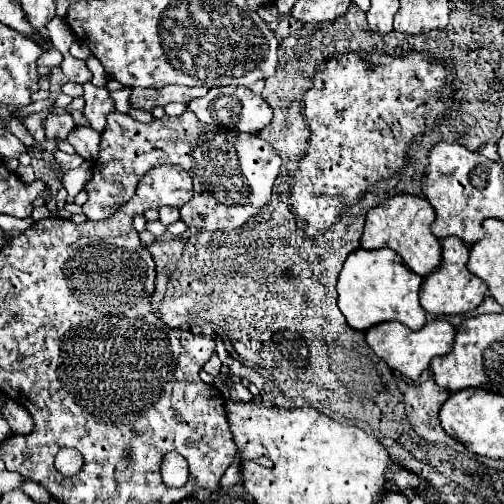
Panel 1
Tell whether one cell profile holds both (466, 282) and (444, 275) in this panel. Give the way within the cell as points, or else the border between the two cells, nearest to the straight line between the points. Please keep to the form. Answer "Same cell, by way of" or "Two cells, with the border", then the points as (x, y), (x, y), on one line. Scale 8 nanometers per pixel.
Same cell, by way of (454, 283)

